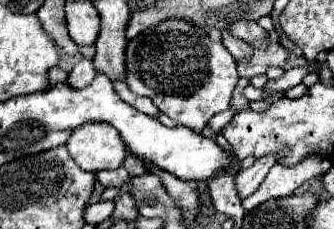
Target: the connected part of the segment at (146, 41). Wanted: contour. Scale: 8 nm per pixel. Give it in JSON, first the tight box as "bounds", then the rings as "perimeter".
{"bounds":[125,19,239,133],"perimeter":[[[173,19],[129,41],[125,81],[135,95],[149,97],[161,113],[199,133],[215,113],[229,107],[239,75],[233,55],[221,43],[211,41],[187,21]]]}

